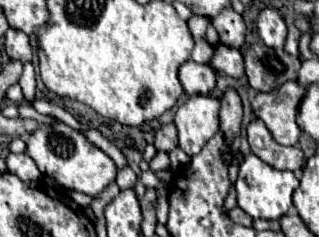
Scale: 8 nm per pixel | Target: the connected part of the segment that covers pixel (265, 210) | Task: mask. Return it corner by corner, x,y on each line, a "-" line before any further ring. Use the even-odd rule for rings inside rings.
247,153
245,161
239,167
239,177
235,183
237,189
237,205
249,213
251,217
261,219
279,219
291,211
291,195
299,187
299,181
295,173
291,171
279,171
267,163
263,163
257,155

